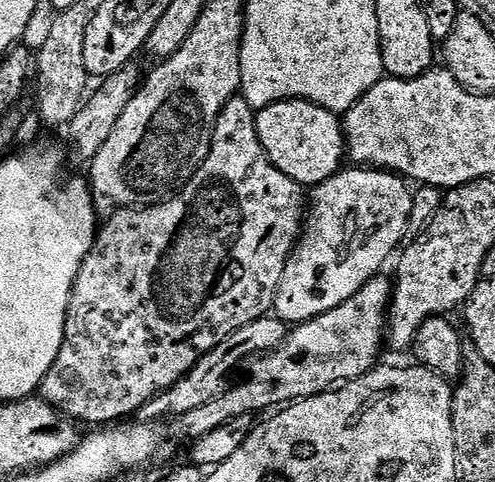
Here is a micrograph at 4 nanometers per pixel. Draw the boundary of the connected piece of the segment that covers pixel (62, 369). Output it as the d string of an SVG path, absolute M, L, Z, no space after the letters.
M235 97L222 109L214 125L210 153L204 164L196 170L196 176L187 185L155 207L116 209L113 212L105 223L103 220L96 244L90 249L86 261L82 261L82 269L74 281L72 296L68 302L62 349L58 349L58 357L54 365L50 365L38 392L39 398L45 399L55 411L81 424L84 422L96 423L92 425L112 425L135 416L142 409L142 405L146 405L146 401L173 387L182 376L190 373L190 369L194 369L194 365L203 355L210 353L210 349L214 349L222 341L226 341L230 333L242 329L242 325L250 325L250 321L265 318L275 308L278 285L282 281L286 261L292 256L292 248L296 246L302 234L302 220L306 215L306 195L301 184L286 177L282 169L272 164L266 149L262 149L262 141L258 137L256 111L244 98Z

